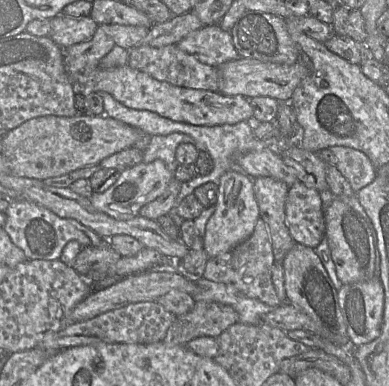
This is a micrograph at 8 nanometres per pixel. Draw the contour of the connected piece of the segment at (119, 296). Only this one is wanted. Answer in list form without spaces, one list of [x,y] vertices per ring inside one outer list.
[[[157,267],[146,272],[137,273],[122,278],[110,286],[94,289],[85,299],[78,303],[72,311],[71,320],[81,322],[92,319],[102,313],[121,308],[130,303],[157,302],[157,300],[173,289],[183,291],[192,296],[196,284],[179,273],[172,267]]]

